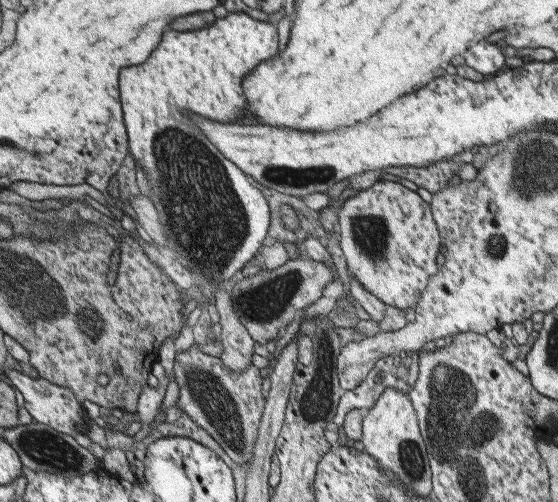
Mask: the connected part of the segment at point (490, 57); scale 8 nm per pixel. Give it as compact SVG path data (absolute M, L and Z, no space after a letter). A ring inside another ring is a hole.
M480 42L472 48L468 48L465 54L466 58L462 62L483 75L494 75L501 72L500 70L507 63L506 56L501 48L494 46L494 44L486 44L486 42Z

